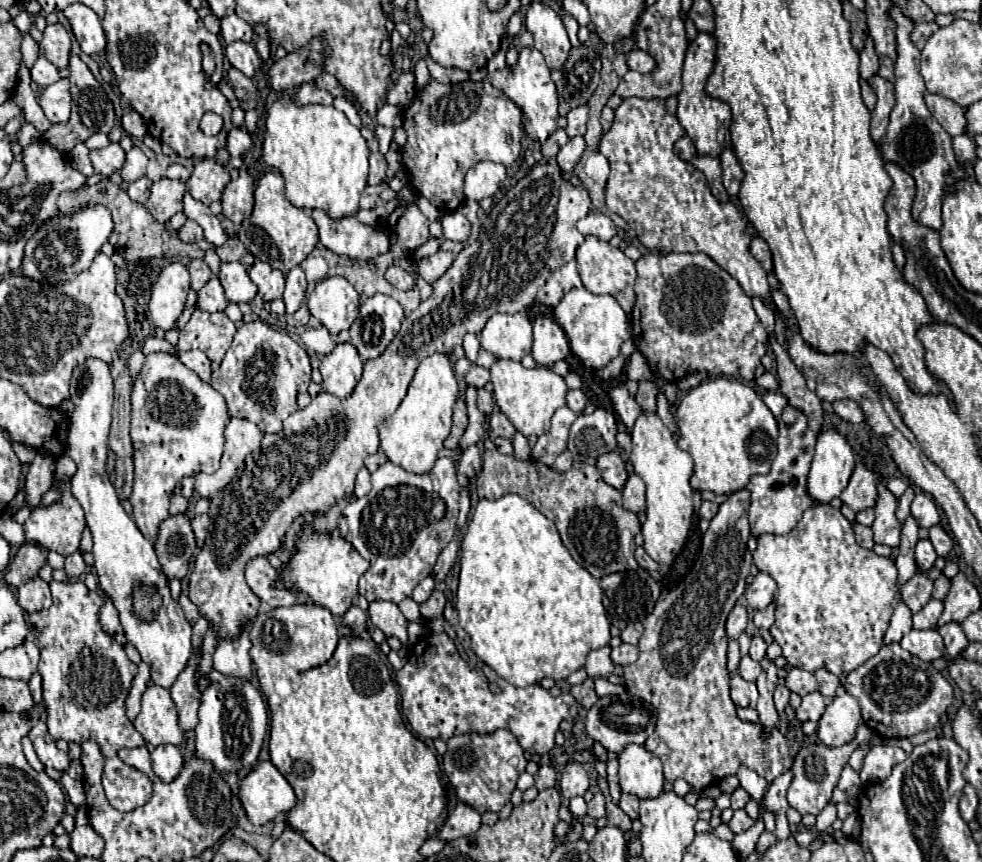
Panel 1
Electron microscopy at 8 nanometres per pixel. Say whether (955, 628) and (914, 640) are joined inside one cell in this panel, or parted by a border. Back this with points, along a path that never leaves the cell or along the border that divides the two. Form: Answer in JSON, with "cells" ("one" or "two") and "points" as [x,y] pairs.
{"cells":"two","points":[[938,630],[939,635],[941,635],[942,637],[942,642],[944,645],[943,658]]}

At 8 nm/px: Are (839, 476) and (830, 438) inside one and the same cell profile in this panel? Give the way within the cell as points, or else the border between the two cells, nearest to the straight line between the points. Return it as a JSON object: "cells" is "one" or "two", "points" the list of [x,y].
{"cells":"one","points":[[830,461]]}

